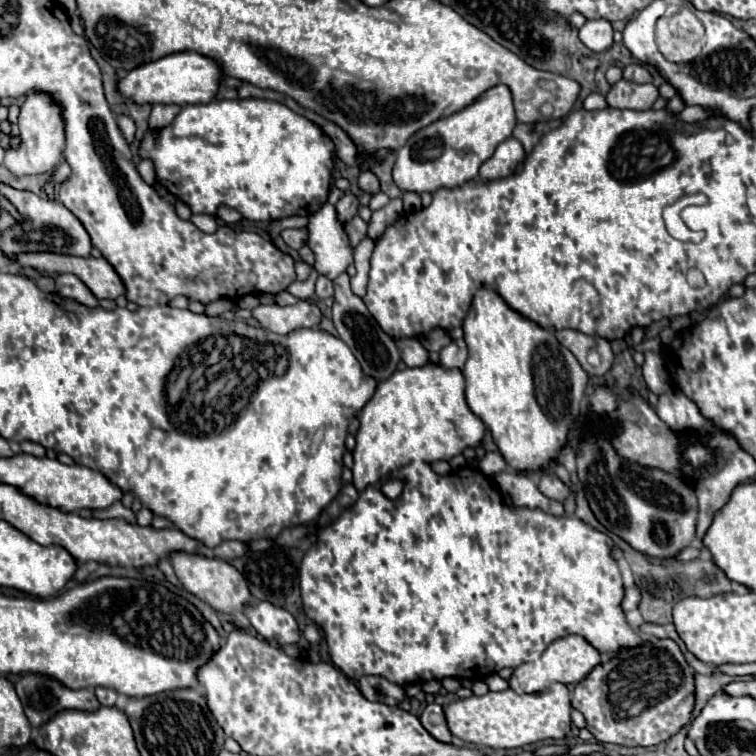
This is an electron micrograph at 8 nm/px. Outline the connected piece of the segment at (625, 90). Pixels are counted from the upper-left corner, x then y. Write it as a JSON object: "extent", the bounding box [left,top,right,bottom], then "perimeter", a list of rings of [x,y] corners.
{"extent":[605,78,659,110],"perimeter":[[[625,78],[615,82],[607,92],[605,100],[613,108],[631,108],[631,110],[649,110],[659,98],[659,88],[653,84],[635,84]]]}

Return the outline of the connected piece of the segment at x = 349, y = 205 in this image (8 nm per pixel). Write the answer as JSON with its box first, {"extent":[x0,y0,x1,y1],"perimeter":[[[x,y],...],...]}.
{"extent":[335,192,357,224],"perimeter":[[[347,192],[337,204],[335,204],[335,210],[337,210],[337,220],[341,224],[347,224],[355,214],[357,214],[357,200],[351,192]]]}

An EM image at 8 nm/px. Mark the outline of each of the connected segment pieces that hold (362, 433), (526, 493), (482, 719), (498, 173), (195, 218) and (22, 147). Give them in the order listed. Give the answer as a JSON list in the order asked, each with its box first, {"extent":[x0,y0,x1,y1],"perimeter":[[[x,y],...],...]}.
[{"extent":[353,364,485,492],"perimeter":[[[423,364],[419,368],[405,368],[395,370],[385,382],[379,382],[371,400],[363,406],[361,414],[361,428],[357,432],[357,446],[353,450],[355,466],[353,466],[353,484],[361,492],[369,482],[377,482],[381,476],[391,474],[393,470],[421,460],[421,462],[435,462],[435,460],[451,460],[453,456],[461,454],[467,446],[479,446],[485,436],[485,424],[479,416],[475,416],[463,394],[463,374],[457,368],[443,368],[441,364]]]},{"extent":[495,472,563,516],"perimeter":[[[501,472],[495,476],[495,482],[501,492],[509,494],[515,506],[525,506],[525,508],[539,508],[547,514],[553,516],[563,516],[563,504],[557,500],[547,498],[541,494],[537,488],[537,482],[527,476],[519,476],[515,472]]]},{"extent":[445,684,571,748],"perimeter":[[[553,684],[549,692],[541,694],[515,694],[511,688],[503,692],[487,692],[483,696],[459,698],[445,708],[445,718],[453,736],[489,748],[517,748],[547,738],[565,738],[571,726],[569,714],[571,696],[565,684]]]},{"extent":[479,138,525,182],"perimeter":[[[507,138],[505,142],[501,142],[493,156],[489,160],[485,160],[479,168],[479,176],[485,182],[491,180],[499,180],[499,178],[507,178],[509,174],[513,174],[513,170],[517,168],[519,162],[525,160],[525,150],[523,144],[517,138]]]},{"extent":[190,214,218,234],"perimeter":[[[196,214],[192,215],[190,221],[204,233],[212,234],[217,228],[218,224],[214,216],[207,214]]]},{"extent":[3,94,65,176],"perimeter":[[[27,94],[27,100],[21,106],[19,112],[19,146],[5,150],[3,164],[15,174],[15,176],[37,176],[45,174],[51,168],[55,168],[61,160],[63,148],[65,148],[65,132],[63,132],[63,118],[61,108],[53,102],[49,94]]]}]

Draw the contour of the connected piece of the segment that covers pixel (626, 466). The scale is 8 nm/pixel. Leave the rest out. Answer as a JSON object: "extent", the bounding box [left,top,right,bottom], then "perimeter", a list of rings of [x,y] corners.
{"extent":[577,440,697,560],"perimeter":[[[607,440],[581,444],[577,450],[577,474],[595,518],[609,532],[629,542],[633,550],[651,558],[669,560],[693,542],[697,496],[679,476],[619,458]]]}

